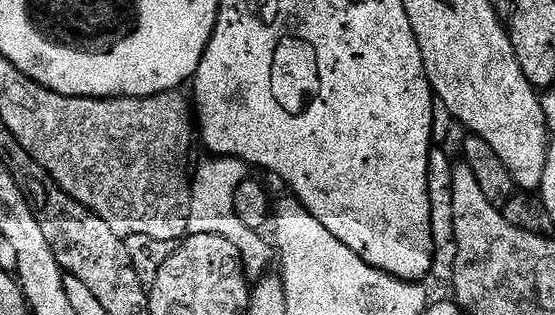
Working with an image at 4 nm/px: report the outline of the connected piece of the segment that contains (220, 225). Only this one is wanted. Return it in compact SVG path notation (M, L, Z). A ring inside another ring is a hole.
M237 157L207 158L200 166L195 166L192 182L192 198L190 199L190 219L188 220L188 232L191 235L218 235L234 247L234 251L240 256L244 265L244 272L249 278L256 279L265 272L268 265L268 241L255 229L248 229L238 219L234 211L234 199L238 187L249 180L250 169ZM264 269L264 270L263 270Z

